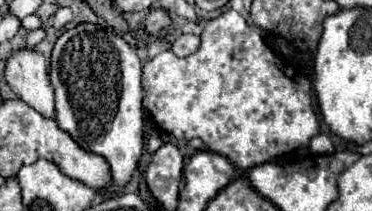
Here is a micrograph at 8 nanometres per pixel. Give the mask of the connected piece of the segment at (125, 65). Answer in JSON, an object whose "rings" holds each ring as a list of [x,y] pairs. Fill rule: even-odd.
{"rings":[[[77,24],[75,28],[65,30],[57,38],[55,48],[53,48],[49,76],[51,76],[51,86],[55,90],[55,108],[57,108],[59,128],[69,132],[79,146],[95,154],[101,154],[111,164],[113,182],[107,188],[107,192],[125,188],[143,152],[141,60],[135,48],[131,48],[123,36],[113,34],[107,28],[101,28],[97,24]]]}

